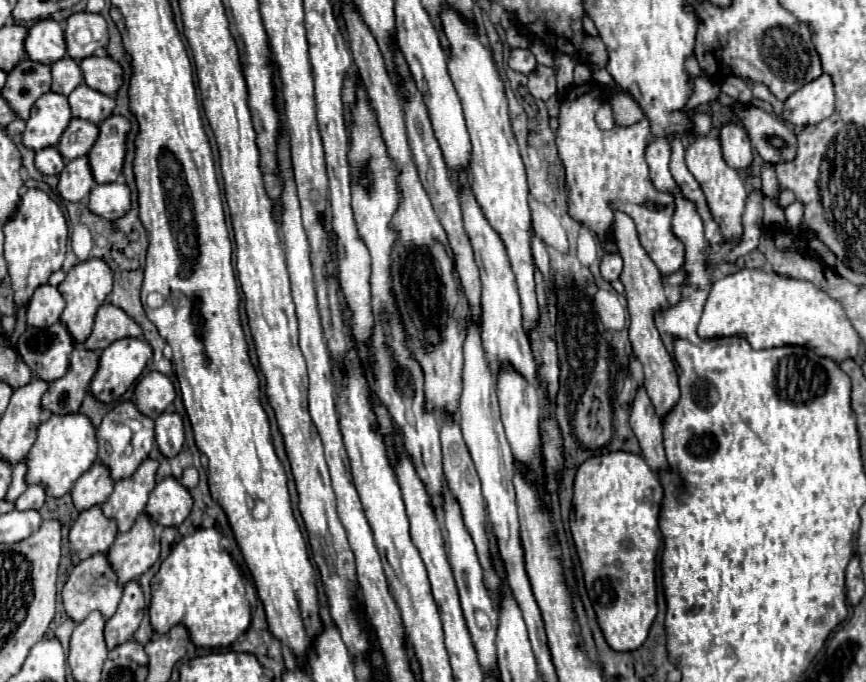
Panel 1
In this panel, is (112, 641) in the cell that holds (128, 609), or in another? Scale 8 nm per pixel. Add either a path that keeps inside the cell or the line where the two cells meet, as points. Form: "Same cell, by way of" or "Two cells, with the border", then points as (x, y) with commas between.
Same cell, by way of (114, 624)

